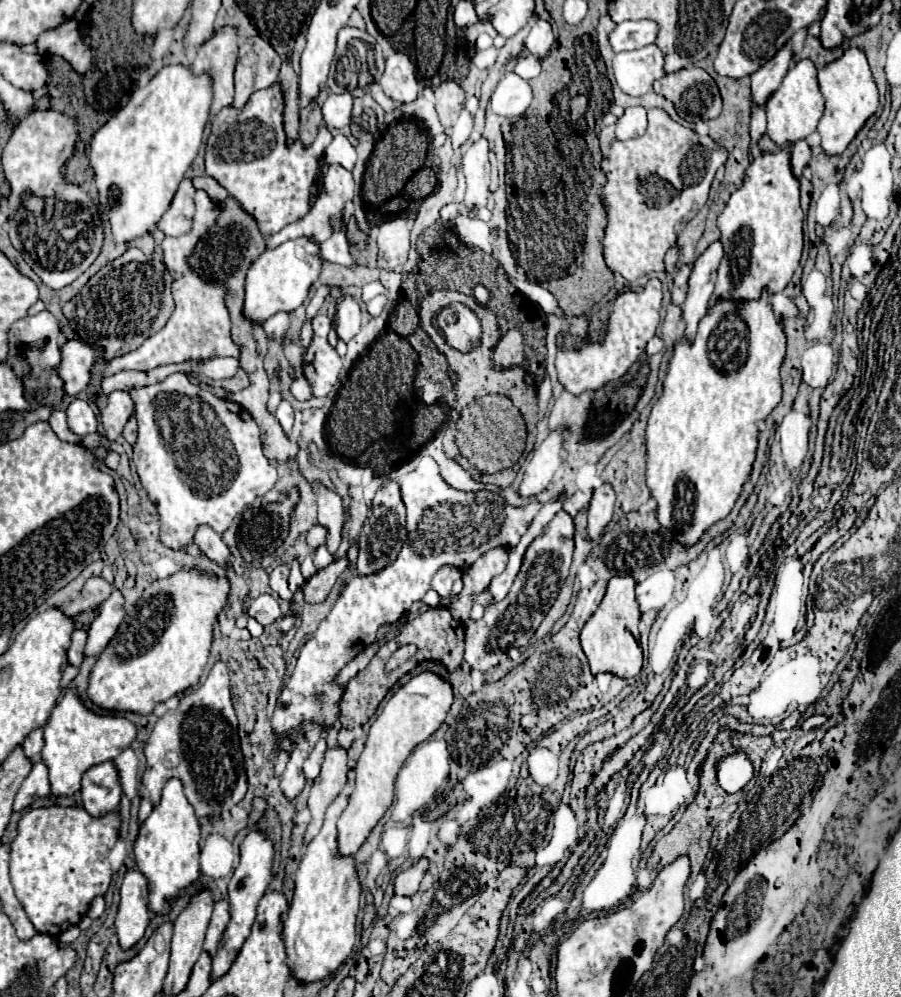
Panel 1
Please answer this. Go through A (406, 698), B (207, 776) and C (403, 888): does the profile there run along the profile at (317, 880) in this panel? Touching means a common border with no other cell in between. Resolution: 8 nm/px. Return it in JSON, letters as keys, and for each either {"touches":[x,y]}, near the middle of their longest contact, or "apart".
{"A":{"touches":[337,831]},"B":"apart","C":"apart"}

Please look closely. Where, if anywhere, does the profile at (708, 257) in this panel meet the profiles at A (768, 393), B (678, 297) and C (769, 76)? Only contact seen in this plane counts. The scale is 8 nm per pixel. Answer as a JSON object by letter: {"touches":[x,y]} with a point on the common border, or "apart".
{"A":{"touches":[696,330]},"B":{"touches":[687,286]},"C":"apart"}

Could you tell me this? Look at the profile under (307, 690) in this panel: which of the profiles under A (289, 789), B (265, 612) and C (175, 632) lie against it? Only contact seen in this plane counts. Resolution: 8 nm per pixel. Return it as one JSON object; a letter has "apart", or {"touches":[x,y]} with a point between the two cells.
{"A":{"touches":[303,732]},"B":"apart","C":"apart"}

